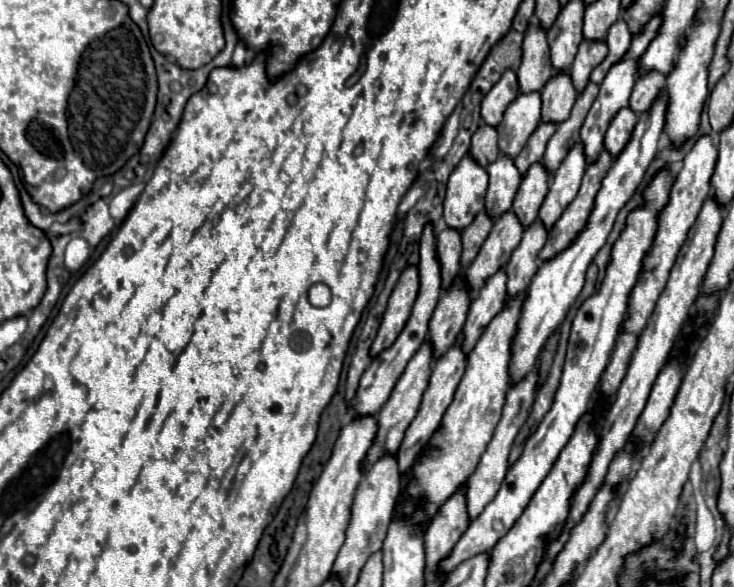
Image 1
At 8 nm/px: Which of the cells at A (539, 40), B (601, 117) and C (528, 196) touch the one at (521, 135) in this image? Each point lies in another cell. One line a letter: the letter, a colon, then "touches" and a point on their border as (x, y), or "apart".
A: touches (530, 92)
B: apart
C: apart

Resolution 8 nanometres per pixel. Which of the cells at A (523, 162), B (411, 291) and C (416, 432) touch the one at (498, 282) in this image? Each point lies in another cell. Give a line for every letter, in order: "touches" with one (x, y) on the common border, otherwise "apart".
A: apart
B: apart
C: touches (461, 348)

